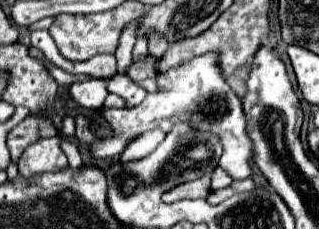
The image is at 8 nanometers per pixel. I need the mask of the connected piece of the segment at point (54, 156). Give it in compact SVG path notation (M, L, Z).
M60 135L36 141L34 145L28 145L28 149L24 149L22 157L18 159L20 173L24 177L30 177L36 173L56 171L56 169L68 167L68 159L62 153L58 141L60 141Z

